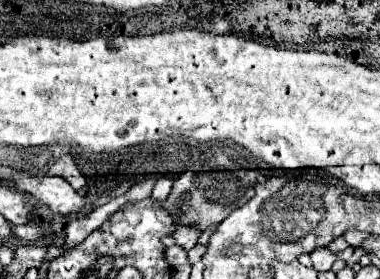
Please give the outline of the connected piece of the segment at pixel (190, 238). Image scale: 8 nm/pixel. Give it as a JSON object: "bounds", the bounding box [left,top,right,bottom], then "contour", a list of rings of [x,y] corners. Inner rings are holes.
{"bounds":[172,227,200,251],"contour":[[[178,227],[178,229],[172,233],[174,243],[176,243],[178,247],[186,249],[186,251],[190,251],[190,249],[196,245],[198,237],[200,237],[200,231],[194,229],[194,227]]]}

